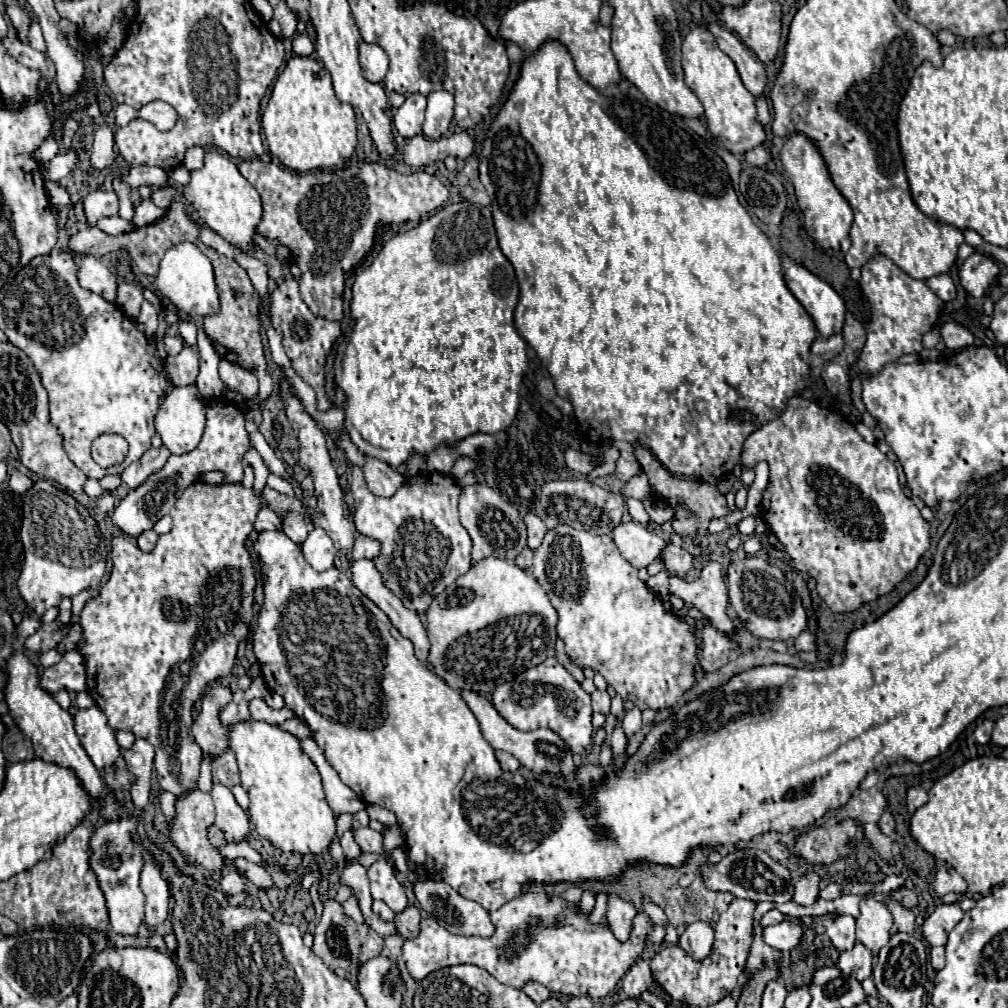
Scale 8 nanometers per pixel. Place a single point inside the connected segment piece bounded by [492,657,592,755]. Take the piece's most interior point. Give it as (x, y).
(547, 695)

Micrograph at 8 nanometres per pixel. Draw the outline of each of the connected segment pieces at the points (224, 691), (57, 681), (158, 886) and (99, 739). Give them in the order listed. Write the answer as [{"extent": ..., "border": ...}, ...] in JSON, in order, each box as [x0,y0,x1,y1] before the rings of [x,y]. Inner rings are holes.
[{"extent":[192,685,232,757],"border":[[[224,685],[210,689],[204,697],[198,717],[192,725],[192,737],[204,751],[204,755],[218,757],[228,751],[228,733],[230,729],[220,721],[220,711],[232,701],[232,691]]]},{"extent":[40,651,86,695],"border":[[[68,651],[62,655],[60,663],[54,667],[44,669],[40,677],[40,687],[56,695],[58,691],[86,691],[86,667],[84,667],[84,657],[78,651]]]},{"extent":[140,857,170,927],"border":[[[150,857],[144,859],[140,887],[146,895],[146,919],[144,919],[144,923],[148,927],[162,925],[168,917],[168,911],[170,911],[170,907],[168,907],[170,889],[168,889],[168,883],[162,879],[160,869],[156,867],[156,863]]]},{"extent":[74,705,120,769],"border":[[[96,705],[78,711],[74,717],[74,725],[92,763],[98,769],[112,767],[114,761],[120,757],[120,745],[116,743],[116,731],[108,725],[104,713],[100,713]]]}]

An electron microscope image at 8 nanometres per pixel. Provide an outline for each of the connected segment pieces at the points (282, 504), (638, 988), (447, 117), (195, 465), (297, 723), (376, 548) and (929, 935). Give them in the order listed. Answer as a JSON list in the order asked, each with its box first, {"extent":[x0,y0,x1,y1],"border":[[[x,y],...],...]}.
[{"extent":[262,487,306,517],"border":[[[266,487],[262,495],[264,495],[264,503],[268,507],[272,507],[280,517],[284,517],[284,513],[288,513],[288,511],[298,511],[298,513],[304,513],[306,511],[306,507],[302,505],[302,501],[292,499],[292,497],[286,497],[286,495],[270,489],[270,487]]]},{"extent":[622,959,654,999],"border":[[[638,959],[624,975],[622,979],[622,991],[630,997],[630,999],[638,999],[650,985],[652,985],[654,977],[652,971],[648,967],[646,959]]]},{"extent":[424,91,454,139],"border":[[[432,91],[428,95],[426,107],[426,123],[424,135],[432,139],[440,139],[448,133],[450,123],[454,119],[454,97],[448,91]]]},{"extent":[112,401,252,537],"border":[[[208,401],[206,405],[206,429],[204,437],[198,443],[198,447],[186,455],[172,455],[168,463],[154,475],[148,477],[144,485],[138,489],[132,489],[120,505],[112,513],[112,523],[130,537],[140,537],[144,531],[152,529],[158,519],[162,519],[170,507],[176,503],[178,497],[182,497],[182,491],[192,485],[198,475],[208,471],[220,471],[224,475],[226,483],[240,483],[244,477],[242,457],[252,447],[248,431],[244,427],[244,411],[238,409],[234,403],[222,403],[222,401]]]},{"extent":[280,717,310,739],"border":[[[298,717],[286,719],[280,727],[282,727],[284,731],[292,733],[292,735],[298,737],[298,739],[308,739],[308,737],[310,737],[310,729],[308,729],[308,725],[304,725],[304,721],[300,721]]]},{"extent":[354,535,380,559],"border":[[[358,535],[354,553],[356,553],[356,557],[374,559],[374,557],[380,555],[380,541],[376,541],[376,539],[372,539],[372,537],[366,537],[366,535]]]},{"extent":[922,903,964,945],"border":[[[942,903],[934,909],[934,913],[924,921],[922,935],[930,945],[946,945],[948,933],[954,929],[954,925],[964,917],[964,911],[958,907],[958,903]]]}]

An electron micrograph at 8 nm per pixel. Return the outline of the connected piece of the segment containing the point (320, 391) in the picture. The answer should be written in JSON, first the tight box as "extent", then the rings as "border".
{"extent":[270,277,340,411],"border":[[[286,277],[276,291],[270,293],[270,317],[272,317],[272,325],[274,329],[282,335],[282,345],[286,355],[292,361],[292,367],[296,369],[296,373],[316,391],[318,397],[318,409],[320,411],[328,411],[330,407],[334,407],[334,403],[330,401],[330,397],[326,395],[326,377],[324,377],[324,363],[326,357],[334,345],[334,341],[340,337],[340,323],[334,321],[326,321],[316,317],[314,313],[310,313],[310,309],[306,307],[306,303],[300,299],[300,291],[298,291],[298,281],[294,277]]]}

